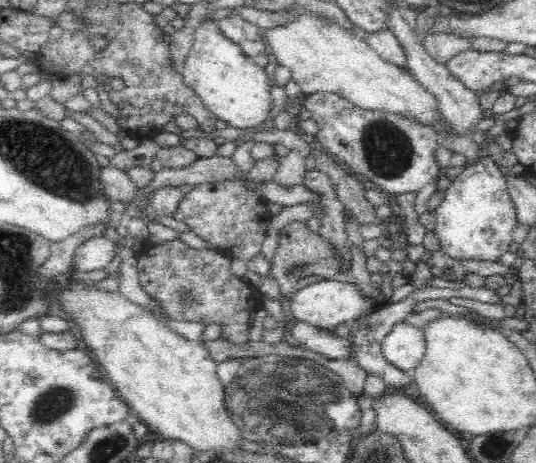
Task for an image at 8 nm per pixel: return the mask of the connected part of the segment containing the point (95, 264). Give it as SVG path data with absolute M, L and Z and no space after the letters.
M103 235L89 238L77 248L73 268L81 273L112 268L116 259L114 246L115 244Z

